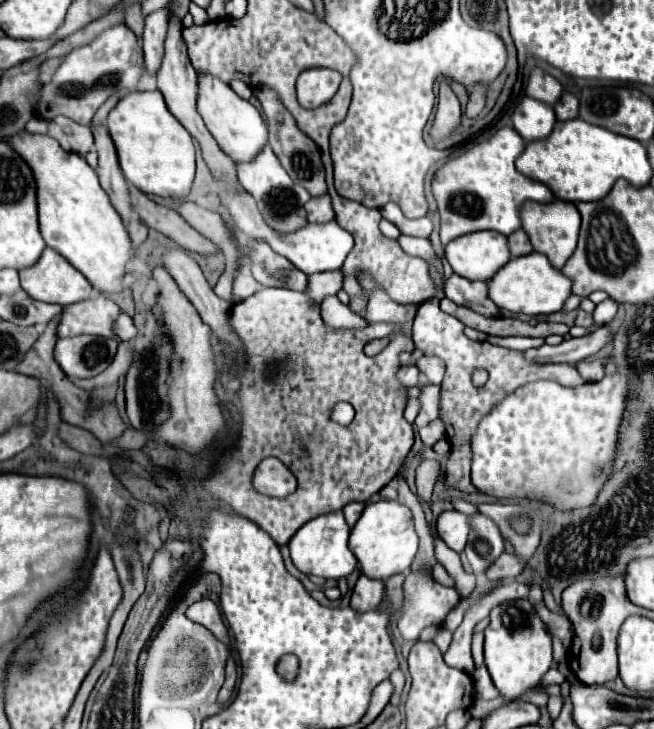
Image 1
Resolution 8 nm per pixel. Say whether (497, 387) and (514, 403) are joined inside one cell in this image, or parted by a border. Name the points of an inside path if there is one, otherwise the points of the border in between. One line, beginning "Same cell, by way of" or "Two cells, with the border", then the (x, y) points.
Two cells, with the border (471, 438), (477, 431), (482, 417), (487, 416), (498, 403), (501, 403), (518, 387), (529, 382), (536, 382), (537, 380), (550, 380), (566, 387)

